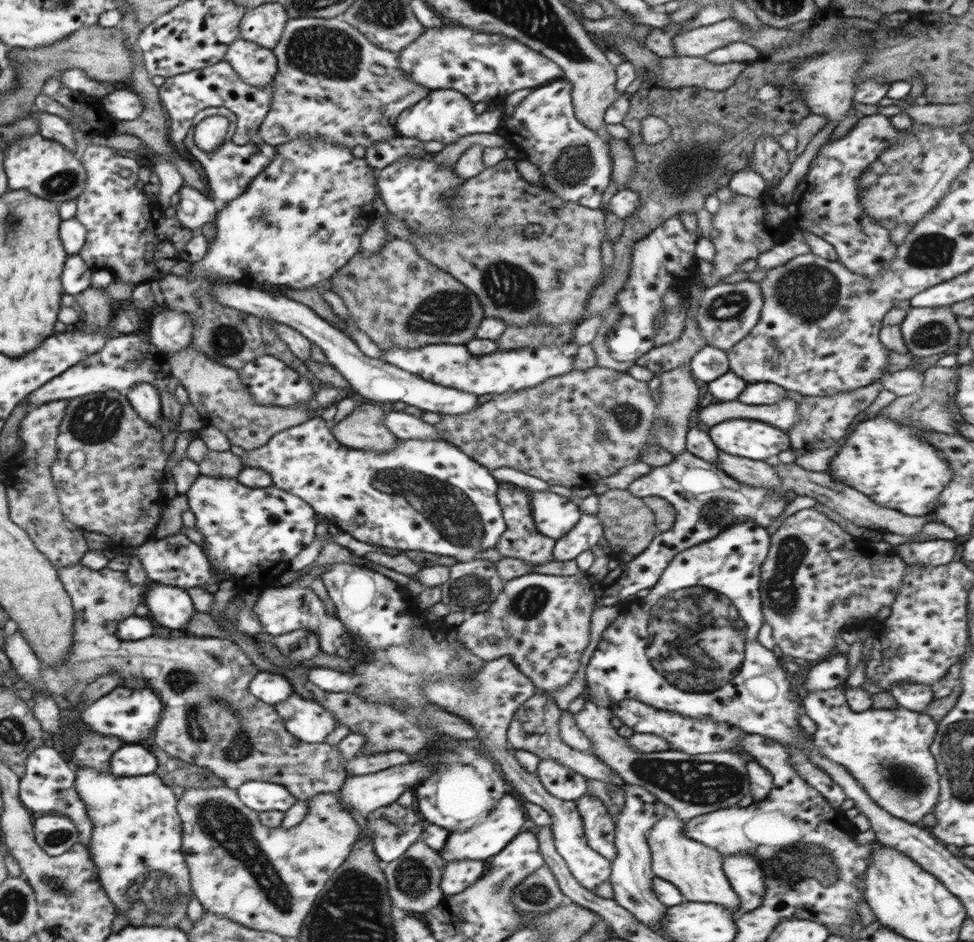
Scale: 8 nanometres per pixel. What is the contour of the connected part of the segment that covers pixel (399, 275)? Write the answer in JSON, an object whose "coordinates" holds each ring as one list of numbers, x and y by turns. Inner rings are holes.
{"coordinates":[[395,238,384,242,382,250,372,256,362,252,354,254,329,278,329,283,333,286,330,289,343,299,345,309,357,328,365,332,382,350,394,346,412,349,430,344,464,345,475,338,485,317,483,306,472,290,451,274,420,257,410,242]]}

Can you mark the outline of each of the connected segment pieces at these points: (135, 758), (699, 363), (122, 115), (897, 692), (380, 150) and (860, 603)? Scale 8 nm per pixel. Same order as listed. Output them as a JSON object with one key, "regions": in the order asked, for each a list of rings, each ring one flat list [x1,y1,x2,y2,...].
{"regions":[[[145,742,123,744,110,761,110,773,119,776,152,774,157,769,157,758]],[[706,345,694,354,689,367,694,378,710,383,730,371,727,351]],[[112,88,108,95,101,98,105,113,108,113,117,122,136,121,144,113,144,106,140,100,140,96,134,91,113,90]],[[898,682,890,690,899,707,918,713,926,712,928,705,934,700,934,691,928,684,915,682]],[[396,133,394,139,380,141,366,148,367,152,363,158,372,169,380,172,402,157,422,159,428,153,424,150,426,142,416,138,406,138]],[[802,509,788,516,770,536,770,540,769,553,762,563,760,573,761,612,764,621,772,627,772,637,782,654,794,659,800,658,805,661,828,659,830,655,836,652,835,636,841,636,845,630,856,630,863,627,865,621,878,614,882,606,891,607,898,596,898,592,900,592,902,582,904,582,903,576,908,564,904,562,903,558,900,558,898,554,873,551,869,540,850,535,840,525,832,521,832,518,828,518,828,514,823,514,820,510]]]}

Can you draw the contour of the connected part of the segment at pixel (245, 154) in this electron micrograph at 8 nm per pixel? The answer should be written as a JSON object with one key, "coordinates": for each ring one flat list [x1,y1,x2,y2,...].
{"coordinates":[[232,112,224,114,224,117,229,121,228,131,226,132,224,143,216,151,210,153,196,147,196,143,194,143,194,128,188,132,187,138,184,140,186,151,198,160,200,166,204,169,204,174,206,174,206,180,208,181,208,190,210,190,209,198,219,203,219,205,232,202,246,191,248,185,258,177,258,174,262,174,262,171,269,167,274,160,275,154,275,148,265,143,238,146,233,142,237,128,237,118]]}

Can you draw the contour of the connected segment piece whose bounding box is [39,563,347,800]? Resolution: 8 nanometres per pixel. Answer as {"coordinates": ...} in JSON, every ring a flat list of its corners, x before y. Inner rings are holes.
{"coordinates":[[75,564,69,568,60,567,58,568,59,579,64,586,68,597,70,597,73,608,74,608,74,636,72,636,73,643,70,648,70,658,64,666,50,667,42,665,41,682,43,682,43,688,50,694,66,694,69,688,77,686,77,684,83,684,83,682,89,682,95,680,105,674,119,674,124,680,125,678,143,678,147,683,147,686,151,688,162,701,164,710,158,725,151,733,150,740,153,744,160,747,166,754,179,758,184,762,195,764,204,768,209,768,218,778,222,778,225,782,225,786,231,789,237,789,242,784,250,781,262,781,274,784,282,784,285,786,293,796,298,800,307,800,310,797,316,796,316,794,322,793,336,793,337,790,341,789,341,786,347,779,347,774,344,768,341,766,340,749,337,745,329,745,326,743,314,743,302,742,295,736,292,736,290,732,284,729,284,724,279,718,276,709,265,702,262,702,259,698,256,698,249,691,250,681,259,673,259,669,248,659,248,656,244,654,243,650,229,639,220,639,218,637,198,637,191,636,188,634,177,634,175,636,167,637,154,637,151,636,142,640,135,641,123,641,117,638,116,630,122,620,123,615,134,614,137,606,142,605,144,602,144,596,146,596,146,586,132,585,129,583,126,572,114,571,112,569,103,568,102,570,92,570,83,564]]}

